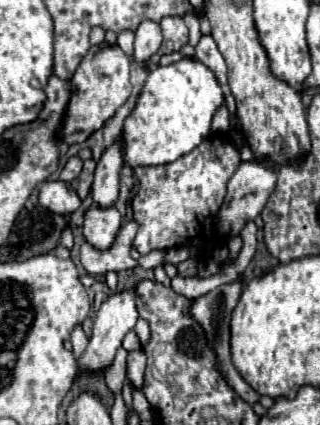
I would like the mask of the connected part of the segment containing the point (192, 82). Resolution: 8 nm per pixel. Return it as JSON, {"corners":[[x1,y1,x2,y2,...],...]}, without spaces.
{"corners":[[182,58,180,62,168,64,168,66,156,66,148,72,148,78,142,86,142,92,138,96,138,102,132,110,132,114,124,122,124,160,130,168,134,166,162,166,178,160,180,156,186,156,192,152,208,134,210,124,220,106,224,106,224,92,214,76,214,72,202,64,198,58]]}

